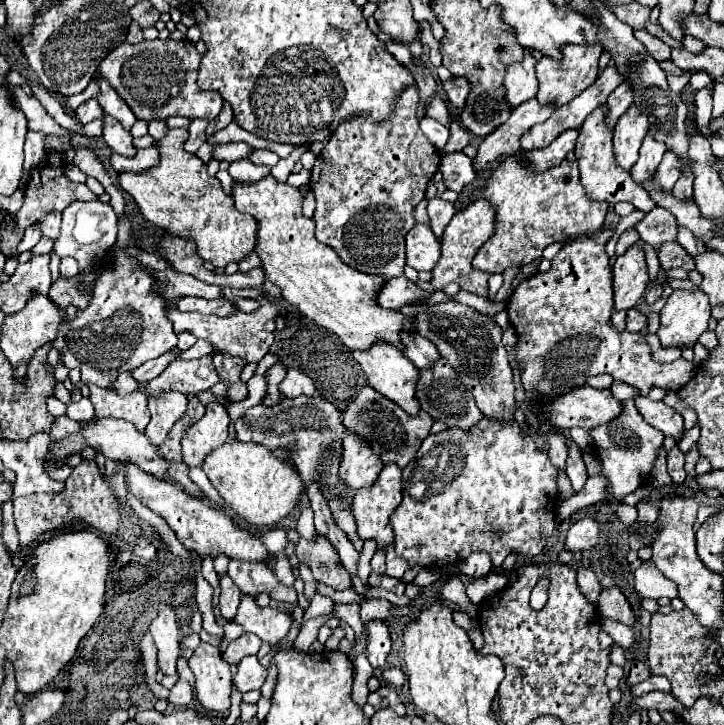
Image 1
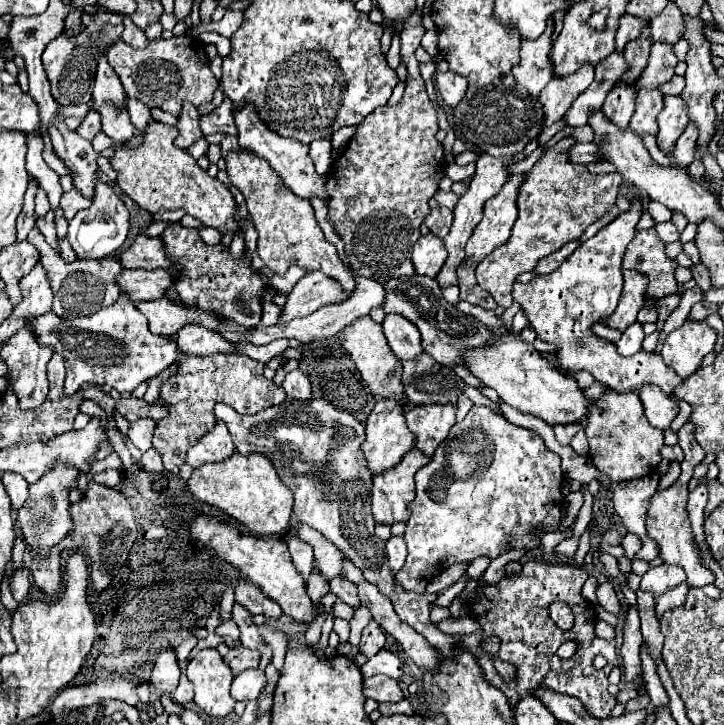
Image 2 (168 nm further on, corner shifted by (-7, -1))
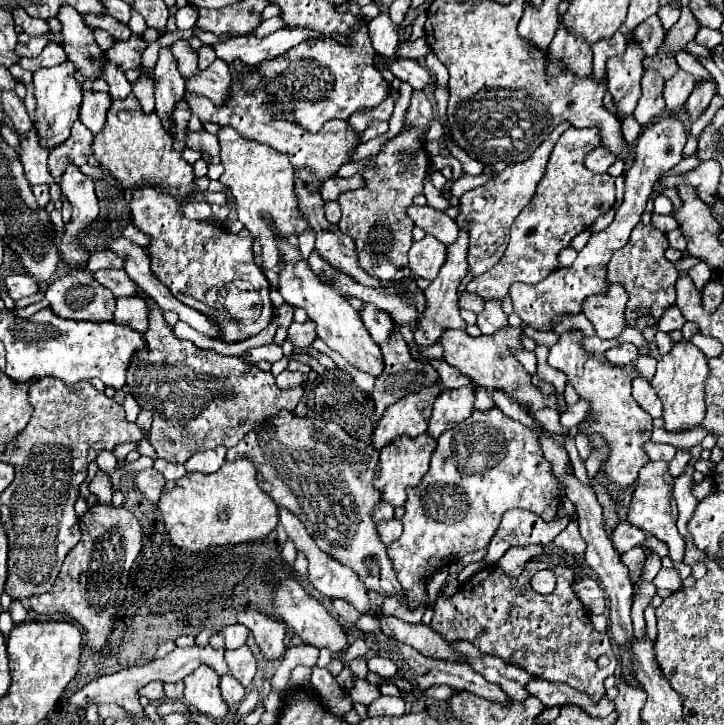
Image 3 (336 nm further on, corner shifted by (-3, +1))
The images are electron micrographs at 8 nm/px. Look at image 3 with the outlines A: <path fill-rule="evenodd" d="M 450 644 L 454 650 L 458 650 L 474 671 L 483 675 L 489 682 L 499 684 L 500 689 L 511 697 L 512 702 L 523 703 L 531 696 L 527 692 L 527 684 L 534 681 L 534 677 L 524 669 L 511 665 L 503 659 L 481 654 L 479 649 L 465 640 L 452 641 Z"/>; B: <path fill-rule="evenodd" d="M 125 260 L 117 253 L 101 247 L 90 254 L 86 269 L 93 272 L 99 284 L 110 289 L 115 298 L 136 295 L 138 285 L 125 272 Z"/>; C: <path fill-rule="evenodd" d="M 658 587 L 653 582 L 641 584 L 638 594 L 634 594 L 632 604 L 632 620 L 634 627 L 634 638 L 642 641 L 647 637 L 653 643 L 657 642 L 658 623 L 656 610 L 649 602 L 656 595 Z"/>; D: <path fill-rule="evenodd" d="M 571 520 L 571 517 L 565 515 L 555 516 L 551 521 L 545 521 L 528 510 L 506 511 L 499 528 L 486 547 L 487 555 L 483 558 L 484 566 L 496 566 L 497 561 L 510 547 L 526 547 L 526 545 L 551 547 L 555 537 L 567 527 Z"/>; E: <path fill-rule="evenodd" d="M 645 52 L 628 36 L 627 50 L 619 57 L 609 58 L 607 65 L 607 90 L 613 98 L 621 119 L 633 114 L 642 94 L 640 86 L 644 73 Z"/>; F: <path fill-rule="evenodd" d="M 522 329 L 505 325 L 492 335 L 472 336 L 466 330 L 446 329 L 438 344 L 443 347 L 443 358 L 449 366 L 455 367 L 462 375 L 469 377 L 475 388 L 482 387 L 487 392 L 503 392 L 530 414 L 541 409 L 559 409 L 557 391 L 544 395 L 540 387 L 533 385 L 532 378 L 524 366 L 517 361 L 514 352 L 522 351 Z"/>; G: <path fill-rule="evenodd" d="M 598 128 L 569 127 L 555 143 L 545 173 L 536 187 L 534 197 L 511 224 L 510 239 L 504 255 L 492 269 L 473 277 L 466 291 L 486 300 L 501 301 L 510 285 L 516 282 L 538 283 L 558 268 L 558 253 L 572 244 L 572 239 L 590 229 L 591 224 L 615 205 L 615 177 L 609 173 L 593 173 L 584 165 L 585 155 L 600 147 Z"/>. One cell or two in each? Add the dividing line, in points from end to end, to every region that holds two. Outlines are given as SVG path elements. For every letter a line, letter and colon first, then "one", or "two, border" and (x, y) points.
A: one
B: two, border (123, 268), (100, 268), (93, 272)
C: two, border (649, 604), (643, 612), (646, 636)
D: one
E: one
F: one
G: one

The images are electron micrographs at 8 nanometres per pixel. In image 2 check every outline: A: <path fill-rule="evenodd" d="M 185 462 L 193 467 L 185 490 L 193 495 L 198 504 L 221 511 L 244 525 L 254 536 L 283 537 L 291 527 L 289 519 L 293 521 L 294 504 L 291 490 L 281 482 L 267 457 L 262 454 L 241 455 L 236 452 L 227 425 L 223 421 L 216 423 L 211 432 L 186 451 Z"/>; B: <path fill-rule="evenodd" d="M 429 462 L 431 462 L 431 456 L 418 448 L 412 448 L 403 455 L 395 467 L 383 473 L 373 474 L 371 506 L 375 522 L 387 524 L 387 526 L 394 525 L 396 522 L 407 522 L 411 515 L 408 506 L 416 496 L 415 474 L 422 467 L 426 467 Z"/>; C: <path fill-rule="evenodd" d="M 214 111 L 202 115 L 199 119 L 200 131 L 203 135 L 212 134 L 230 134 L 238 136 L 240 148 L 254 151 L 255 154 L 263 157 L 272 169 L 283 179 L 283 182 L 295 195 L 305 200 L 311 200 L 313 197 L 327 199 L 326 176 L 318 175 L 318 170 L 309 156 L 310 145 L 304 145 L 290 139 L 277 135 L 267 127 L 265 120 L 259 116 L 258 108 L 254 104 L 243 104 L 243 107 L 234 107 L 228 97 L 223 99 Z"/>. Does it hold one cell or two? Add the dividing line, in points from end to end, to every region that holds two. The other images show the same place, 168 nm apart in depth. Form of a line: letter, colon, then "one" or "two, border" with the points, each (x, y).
A: two, border (236, 452), (233, 452), (221, 462), (207, 462), (193, 470)
B: one
C: two, border (233, 106), (231, 117), (238, 135)

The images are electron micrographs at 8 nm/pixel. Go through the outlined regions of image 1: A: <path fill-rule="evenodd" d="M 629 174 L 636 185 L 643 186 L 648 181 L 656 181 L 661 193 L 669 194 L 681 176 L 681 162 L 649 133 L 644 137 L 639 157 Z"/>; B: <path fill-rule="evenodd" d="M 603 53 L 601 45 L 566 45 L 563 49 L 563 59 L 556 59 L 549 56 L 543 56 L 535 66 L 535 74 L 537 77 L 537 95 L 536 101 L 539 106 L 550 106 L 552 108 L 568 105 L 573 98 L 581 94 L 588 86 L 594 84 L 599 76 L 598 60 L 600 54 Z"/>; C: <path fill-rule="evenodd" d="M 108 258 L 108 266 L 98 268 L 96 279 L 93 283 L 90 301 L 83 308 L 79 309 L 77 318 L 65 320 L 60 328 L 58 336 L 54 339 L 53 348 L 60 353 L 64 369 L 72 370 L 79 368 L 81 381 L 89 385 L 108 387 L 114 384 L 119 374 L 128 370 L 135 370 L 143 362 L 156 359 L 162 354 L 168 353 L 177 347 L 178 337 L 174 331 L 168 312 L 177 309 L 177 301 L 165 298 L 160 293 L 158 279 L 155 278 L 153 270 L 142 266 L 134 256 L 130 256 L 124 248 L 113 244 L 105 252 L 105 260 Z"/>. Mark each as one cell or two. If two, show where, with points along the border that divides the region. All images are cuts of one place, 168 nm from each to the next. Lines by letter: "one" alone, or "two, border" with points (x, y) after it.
A: two, border (667, 151), (656, 166), (653, 180)
B: one
C: one

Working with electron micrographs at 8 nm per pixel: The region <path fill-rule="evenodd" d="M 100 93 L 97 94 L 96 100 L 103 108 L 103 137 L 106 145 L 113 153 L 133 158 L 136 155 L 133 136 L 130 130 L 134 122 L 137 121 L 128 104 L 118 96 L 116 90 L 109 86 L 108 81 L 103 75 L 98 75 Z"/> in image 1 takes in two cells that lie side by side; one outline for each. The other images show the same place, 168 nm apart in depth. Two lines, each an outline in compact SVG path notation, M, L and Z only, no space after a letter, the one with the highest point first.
M98 75L100 93L97 94L96 100L103 108L105 115L112 116L116 121L121 122L124 130L130 132L132 125L137 121L128 104L118 96L116 90L109 86L108 81L103 78L103 75Z
M103 116L103 137L113 153L125 158L133 158L136 155L137 149L132 143L132 134L124 130L121 122L112 116Z

